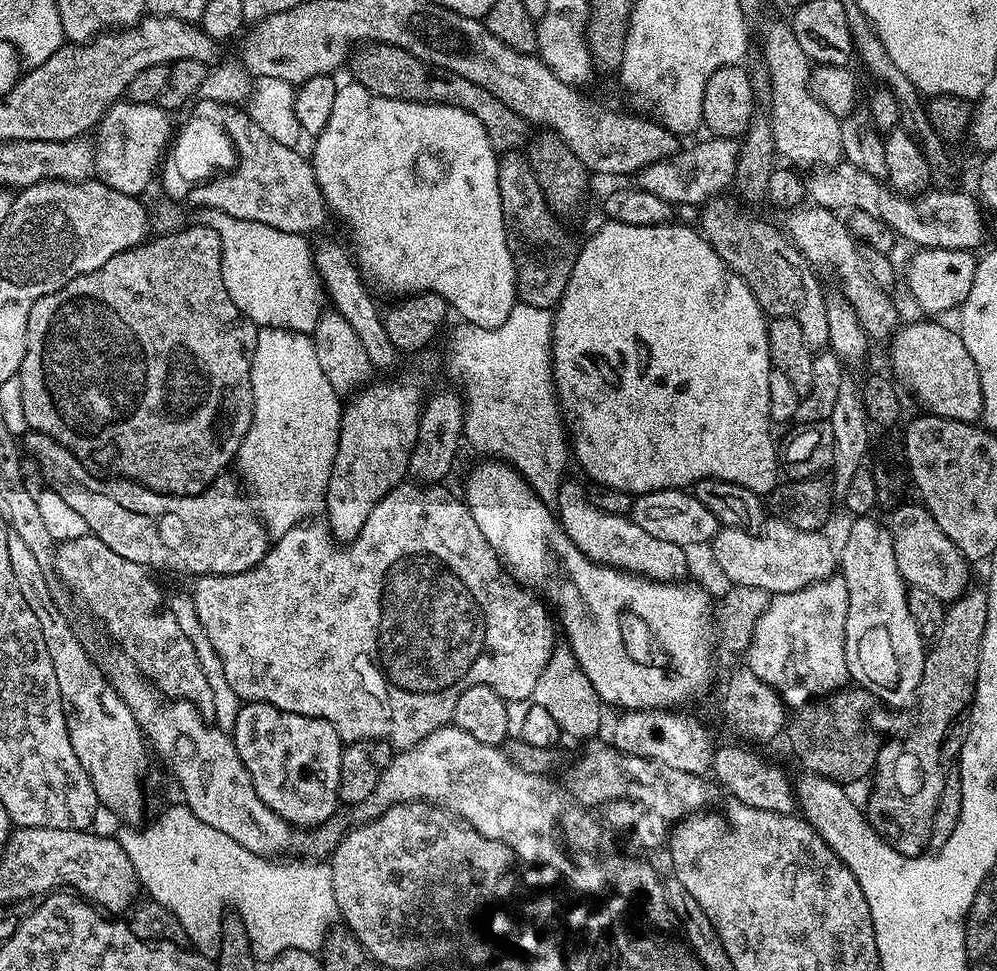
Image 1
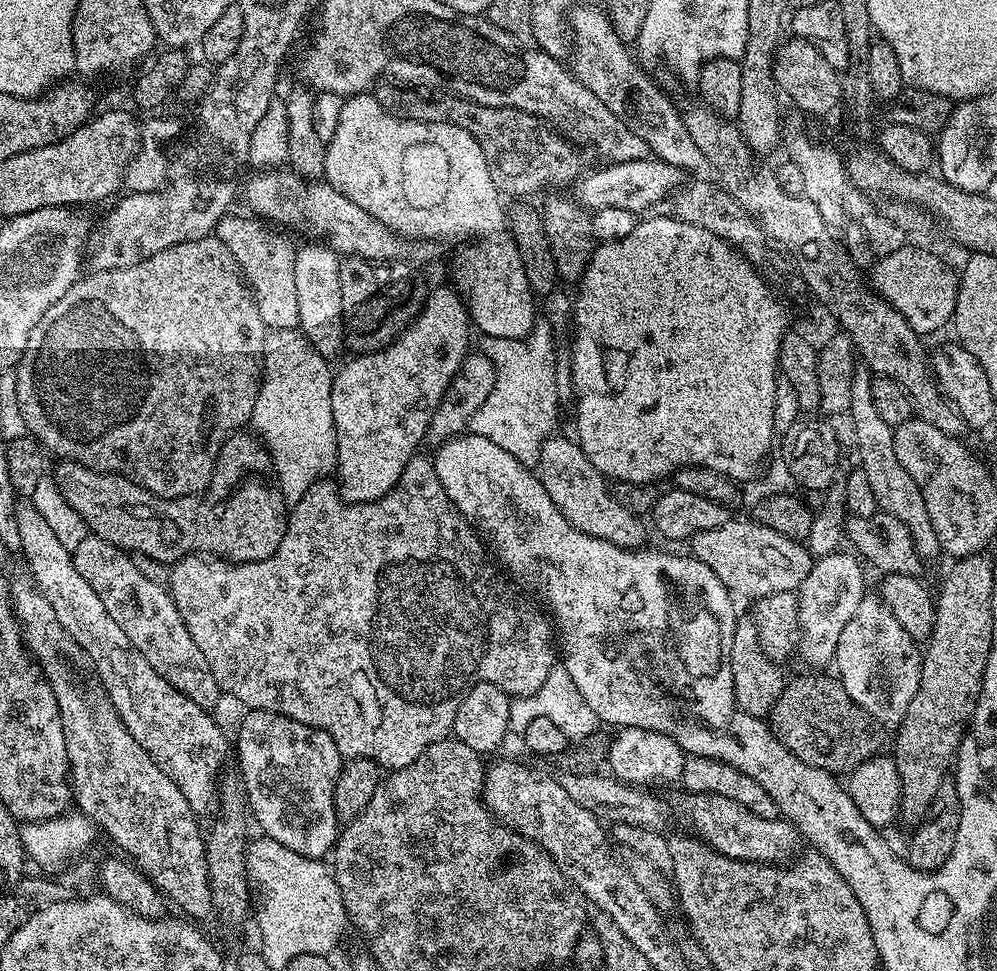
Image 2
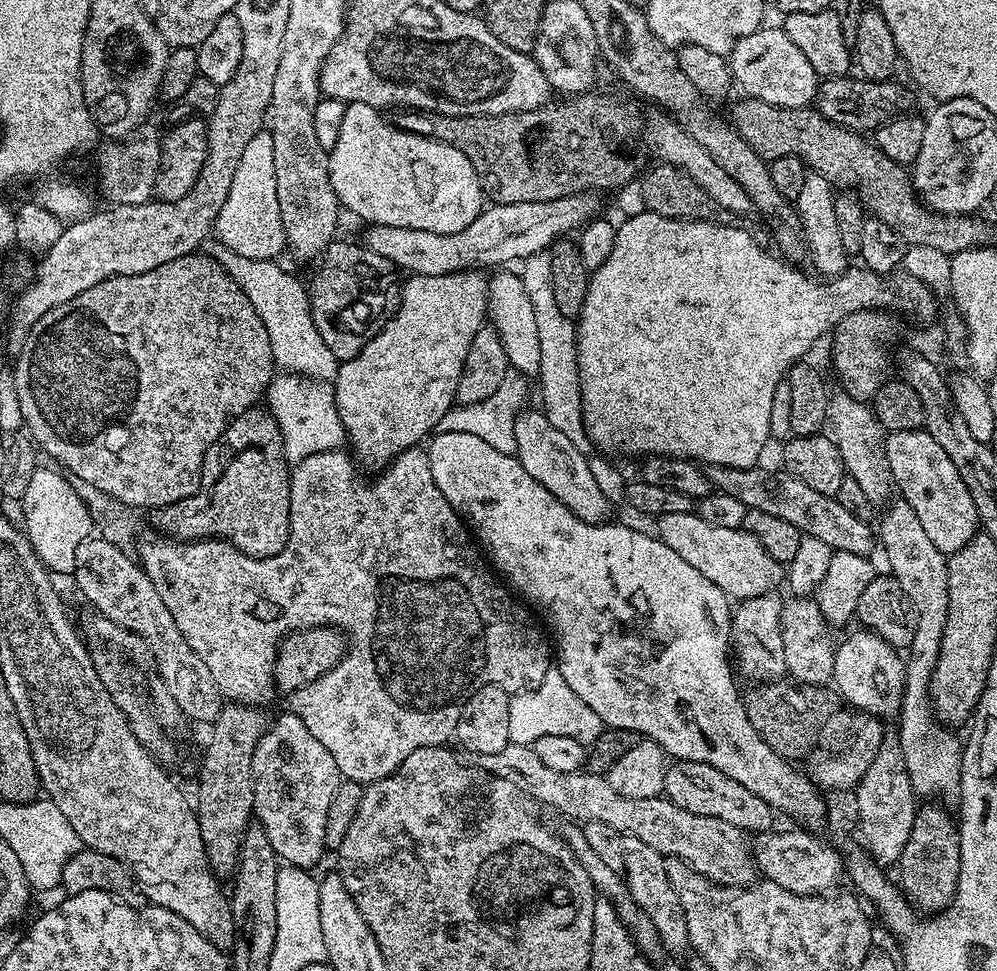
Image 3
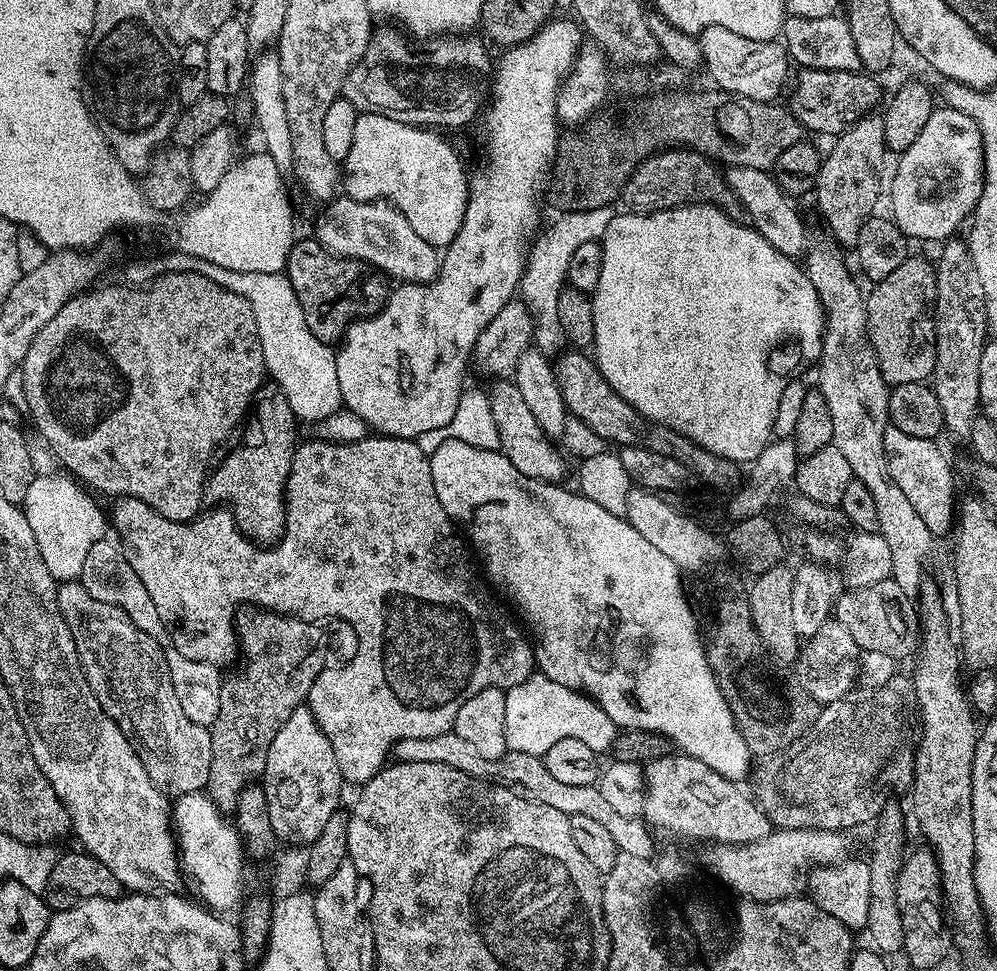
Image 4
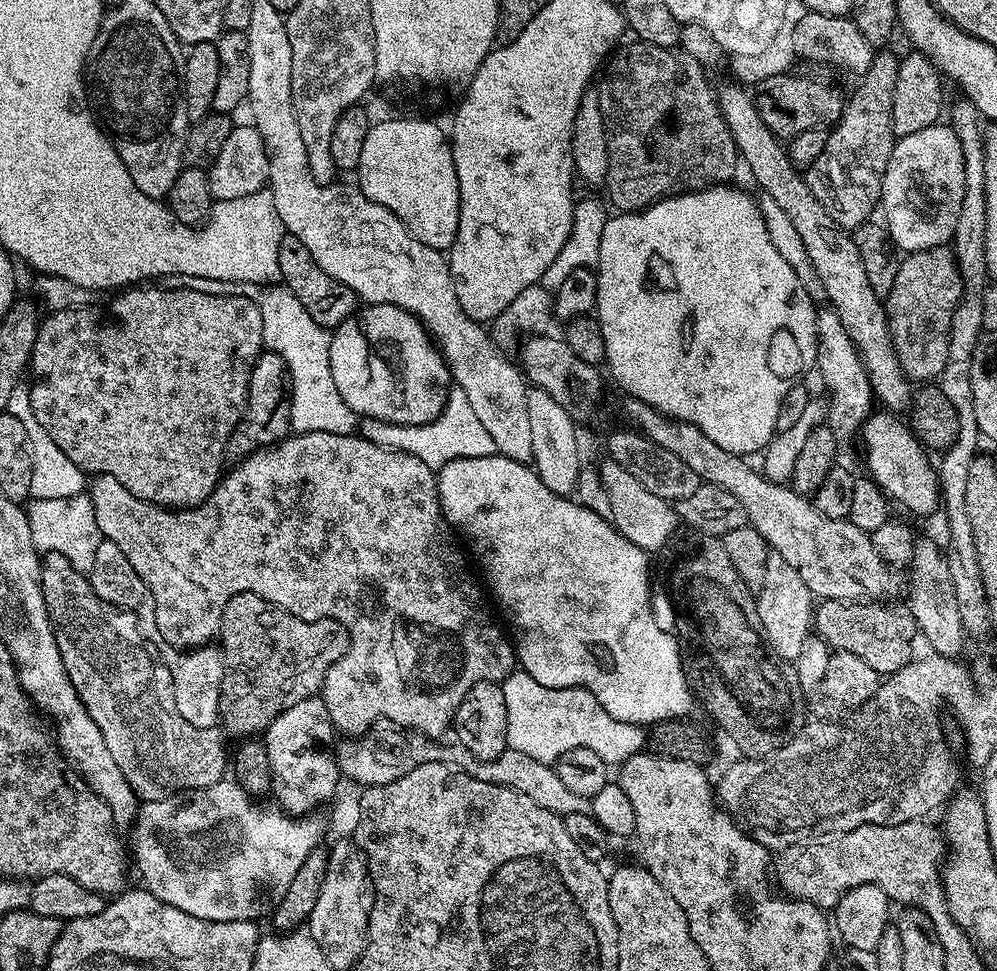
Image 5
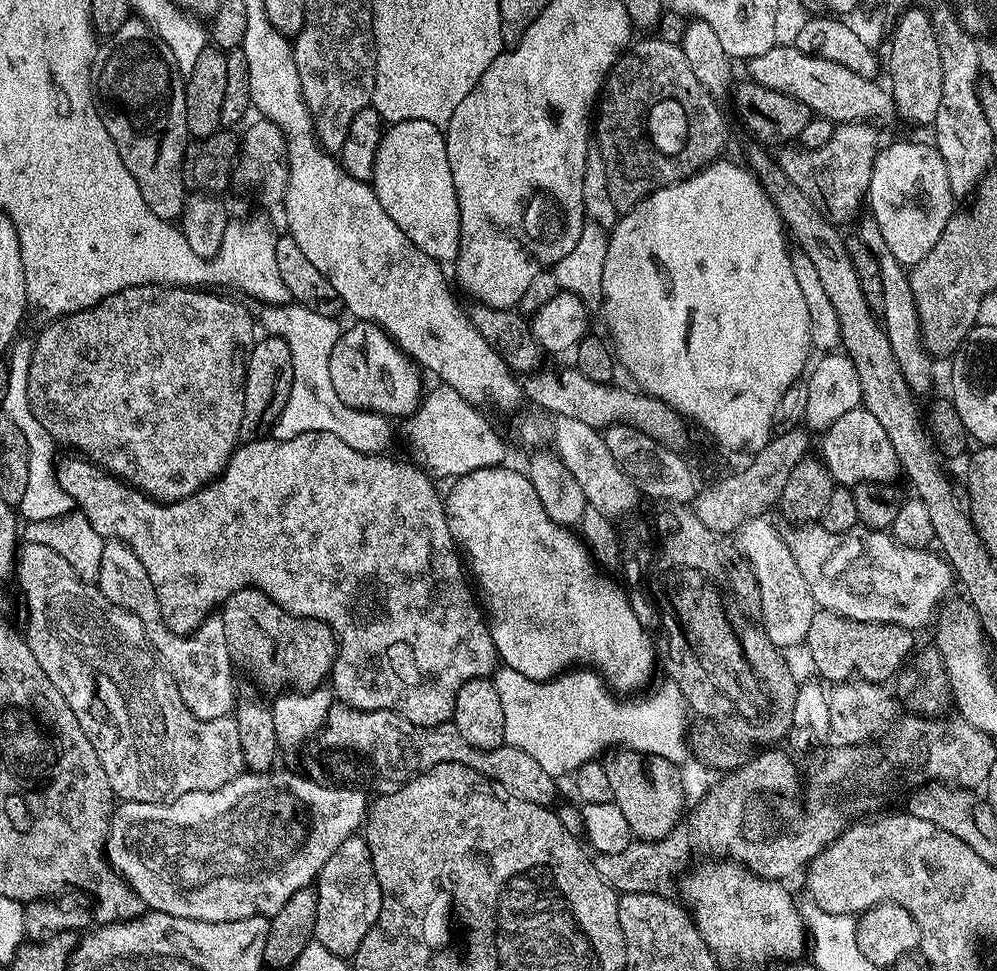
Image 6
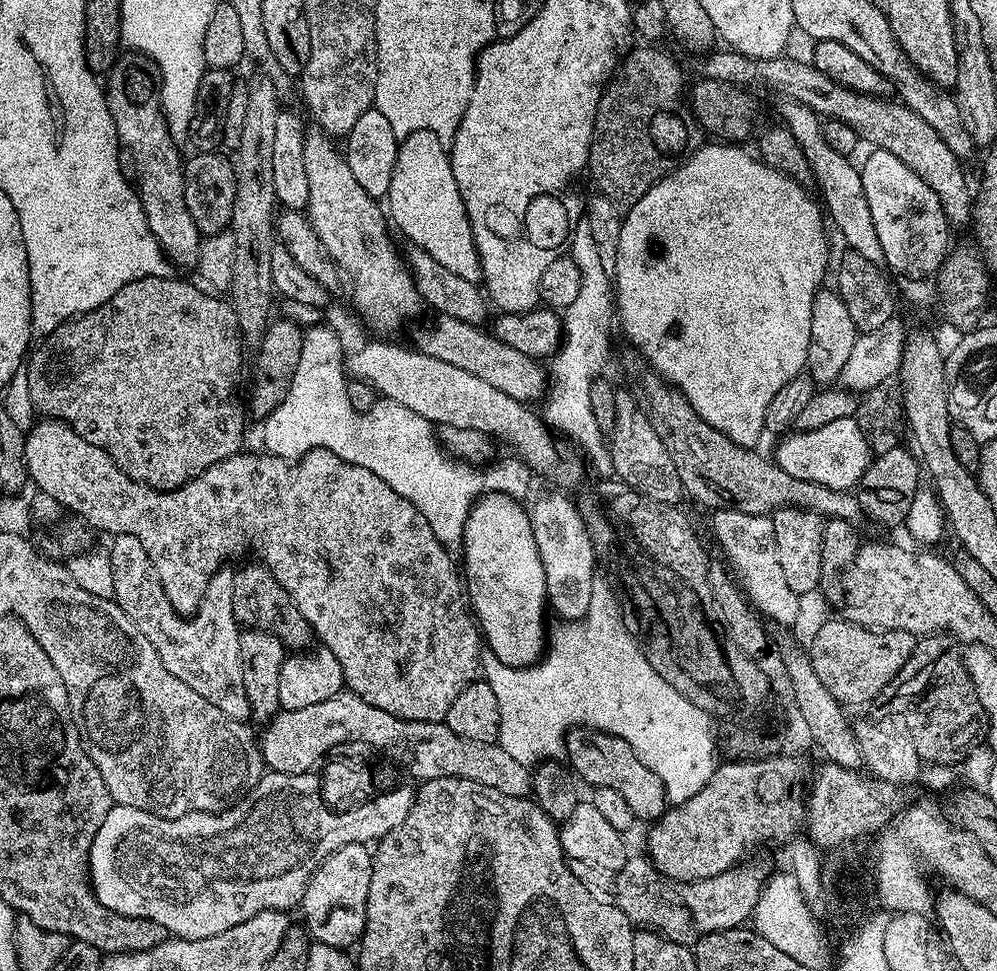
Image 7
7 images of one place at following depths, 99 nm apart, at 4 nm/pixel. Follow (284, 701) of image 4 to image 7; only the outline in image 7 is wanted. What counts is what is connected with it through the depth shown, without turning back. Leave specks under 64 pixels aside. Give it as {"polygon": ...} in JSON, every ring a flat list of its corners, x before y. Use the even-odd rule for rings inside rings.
{"polygon":[[259,562,251,563,244,564,240,569,232,572,234,582,232,601,234,602,236,623,244,628,257,628,274,634,283,642,285,649,307,649,313,643,314,633,306,622,306,618,302,618,298,606,294,606,294,602,290,598,290,594,286,594,286,590,278,582,278,578,274,578,274,574,270,574,267,566]]}

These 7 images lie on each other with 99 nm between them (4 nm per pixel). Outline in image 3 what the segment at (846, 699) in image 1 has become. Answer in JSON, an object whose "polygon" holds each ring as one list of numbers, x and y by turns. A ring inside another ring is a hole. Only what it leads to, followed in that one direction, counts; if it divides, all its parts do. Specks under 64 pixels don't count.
{"polygon":[[760,682,749,692,743,693,744,705,746,706,746,714,750,718,750,726,754,726,754,730,758,730,758,734,762,734,762,742,766,742,766,746,770,746,779,756,785,758,797,758,804,751,809,751,808,743,812,740,812,735,817,735,818,729,827,724,829,720,835,717,838,711,838,696,831,687,821,686,819,684,801,684,799,682]]}

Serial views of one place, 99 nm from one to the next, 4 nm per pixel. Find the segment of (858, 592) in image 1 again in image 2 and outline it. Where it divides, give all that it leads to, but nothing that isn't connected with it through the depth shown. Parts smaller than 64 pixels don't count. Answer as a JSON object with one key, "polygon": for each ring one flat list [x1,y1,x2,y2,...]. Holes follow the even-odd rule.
{"polygon":[[866,596,859,603,858,610,843,627,838,638,838,646,833,656,833,665,836,664,835,673,846,694,850,695,856,705,862,706,868,716,879,725,899,727,903,723,906,710,913,701,921,681,921,662,923,660,921,649,915,644,912,636,901,626,892,612,878,596]]}

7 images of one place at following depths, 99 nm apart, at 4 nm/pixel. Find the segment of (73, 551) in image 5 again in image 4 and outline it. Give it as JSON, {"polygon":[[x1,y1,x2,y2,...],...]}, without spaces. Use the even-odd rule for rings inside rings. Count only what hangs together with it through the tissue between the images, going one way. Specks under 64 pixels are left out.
{"polygon":[[33,475,30,490,26,490,22,507,26,514,26,522,30,522,34,542,38,542,38,554,42,554,42,562,46,562,46,570,50,570,50,574,58,582,76,582,82,574,82,562,86,562,86,554,90,554,94,542,105,539,106,512,105,509,104,512,100,509,99,502,95,500,97,497,85,485,67,475,60,475]]}

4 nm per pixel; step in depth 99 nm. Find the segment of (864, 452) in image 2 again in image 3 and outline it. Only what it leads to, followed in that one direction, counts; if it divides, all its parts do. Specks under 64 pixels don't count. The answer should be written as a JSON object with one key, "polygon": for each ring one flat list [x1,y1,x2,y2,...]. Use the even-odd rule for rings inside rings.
{"polygon":[[896,498,887,505,888,513,880,520,878,540,884,543,888,555,890,575,902,586,902,594,914,606,916,625,914,642,906,654,904,695,898,720,902,758,917,797,931,798,936,802,955,801,960,795,960,767,962,766,962,740,951,736,932,711,932,675,942,646,948,613,948,557,934,542,930,542,918,514,904,499]]}

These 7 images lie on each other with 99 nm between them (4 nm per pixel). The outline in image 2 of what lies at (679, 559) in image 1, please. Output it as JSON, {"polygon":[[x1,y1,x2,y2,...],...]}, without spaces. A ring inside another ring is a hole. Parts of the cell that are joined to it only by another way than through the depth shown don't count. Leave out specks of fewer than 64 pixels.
{"polygon":[[553,434,548,437,548,441,542,446,542,450,540,451,540,462,538,465,538,475,540,481,542,482,542,486,546,490,546,494,550,494,550,502,554,502,554,506,558,509,567,520,569,520,572,524,572,527,577,528,580,532,585,532,586,534,590,534,594,538,602,538,603,540,610,541,614,546,618,546,619,548,635,548,637,550,643,549,645,547,644,544,644,523,645,521,641,519,641,517,635,516,634,514,630,514,630,510,626,510,625,507,620,506,618,502,615,501,612,493,610,491,609,481,600,473,596,467,594,466,594,462,590,462,590,458,586,458,586,454,580,448,579,443,575,439,569,438,567,440,566,437,560,436,561,434]]}

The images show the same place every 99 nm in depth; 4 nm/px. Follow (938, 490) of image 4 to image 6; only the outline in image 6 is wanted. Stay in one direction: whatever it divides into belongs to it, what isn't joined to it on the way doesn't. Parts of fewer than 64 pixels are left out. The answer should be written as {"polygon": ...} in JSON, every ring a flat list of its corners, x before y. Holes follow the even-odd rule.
{"polygon":[[861,406,842,414,842,418,834,421,823,433,823,436,824,456,822,455,822,463,837,485,855,486,867,482,877,486,888,486,891,480,901,479,902,469,898,454,895,453,894,445,890,442,890,434,886,432,886,426,882,426,882,422,878,422,878,418,874,418,874,414,870,414,868,408]]}

